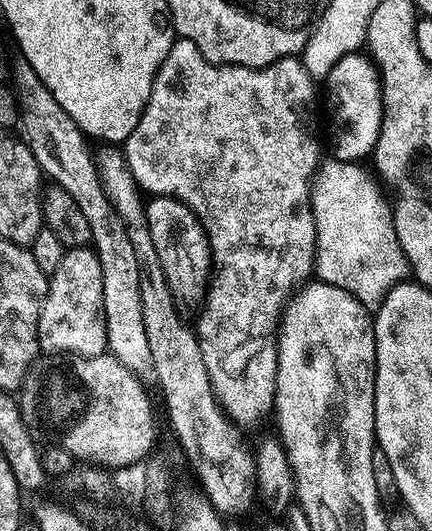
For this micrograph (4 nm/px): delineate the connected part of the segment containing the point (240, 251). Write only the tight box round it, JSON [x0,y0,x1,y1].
[123,38,321,425]

